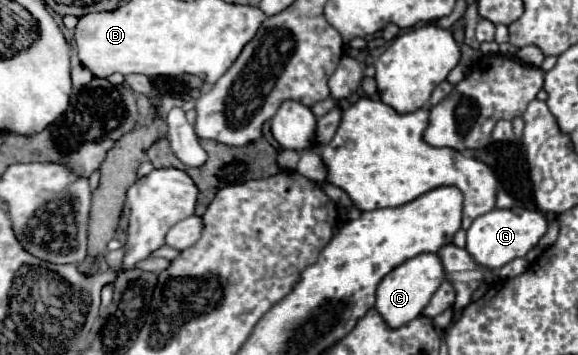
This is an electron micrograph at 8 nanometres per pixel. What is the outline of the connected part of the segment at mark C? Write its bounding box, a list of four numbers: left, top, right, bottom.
[375,253,443,327]

